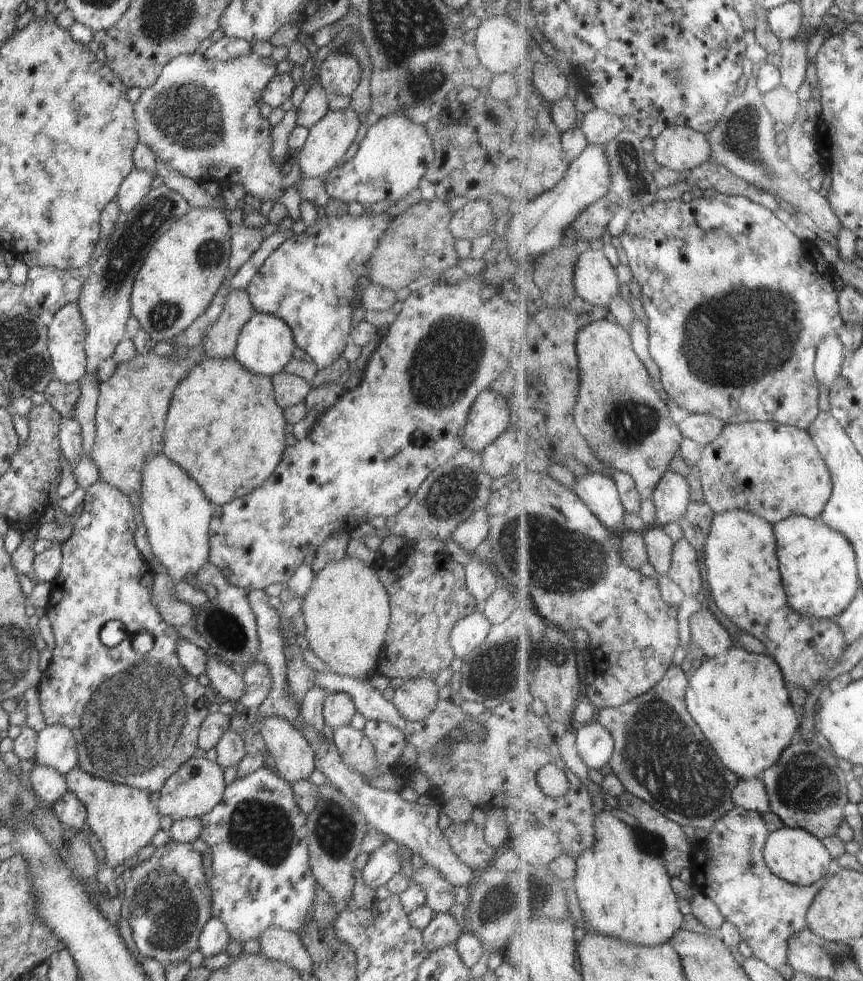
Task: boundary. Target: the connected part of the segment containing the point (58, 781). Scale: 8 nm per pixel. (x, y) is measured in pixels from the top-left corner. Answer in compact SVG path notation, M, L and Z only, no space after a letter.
M36 760L30 771L30 783L35 795L49 806L69 790L62 774L44 764L38 764Z

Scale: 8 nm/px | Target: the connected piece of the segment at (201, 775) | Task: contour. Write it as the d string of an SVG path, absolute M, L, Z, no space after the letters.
M195 755L168 777L160 789L160 802L157 809L161 817L168 816L173 822L182 818L200 818L222 800L225 786L220 765L216 761L206 759L205 756Z

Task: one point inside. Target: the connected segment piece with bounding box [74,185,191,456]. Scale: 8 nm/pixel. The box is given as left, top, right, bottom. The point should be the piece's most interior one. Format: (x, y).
(104, 302)

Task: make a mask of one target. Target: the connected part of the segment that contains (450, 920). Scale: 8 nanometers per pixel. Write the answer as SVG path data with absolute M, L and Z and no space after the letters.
M435 913L432 922L423 930L423 941L432 953L444 946L455 945L464 931L450 913Z

